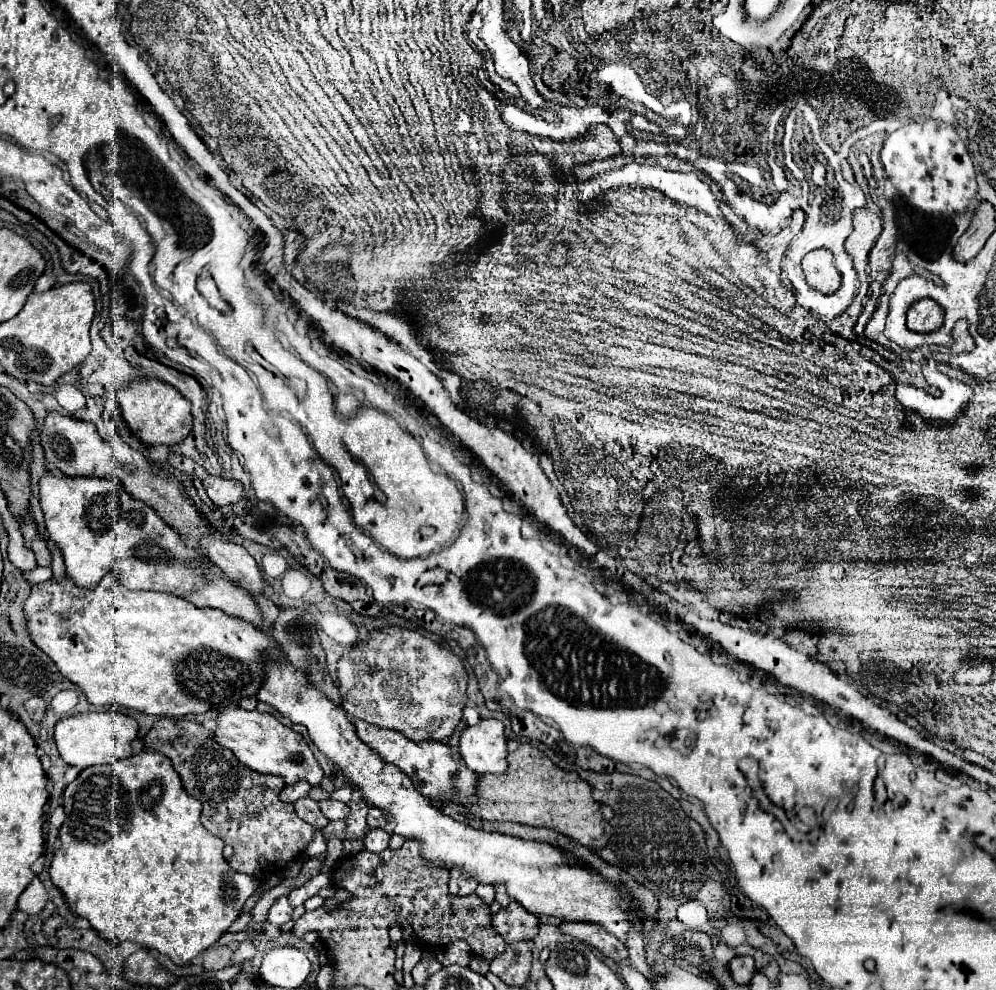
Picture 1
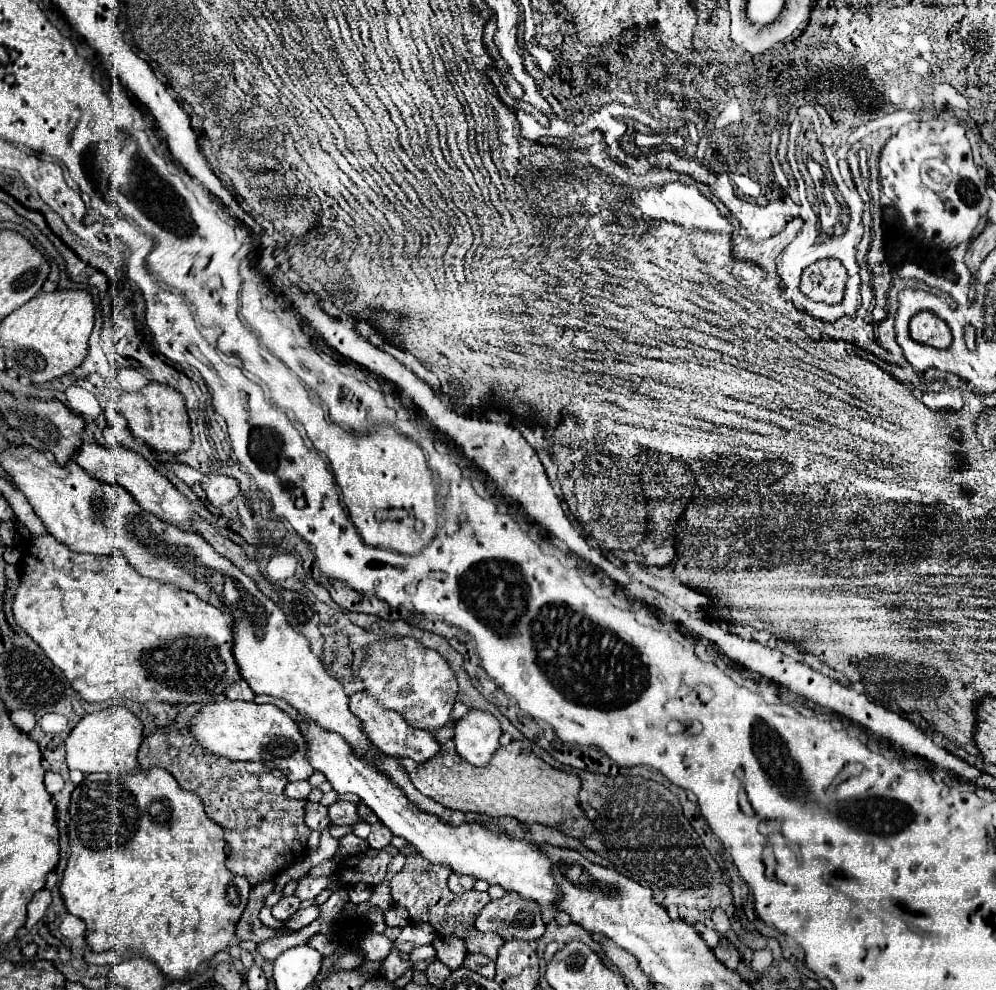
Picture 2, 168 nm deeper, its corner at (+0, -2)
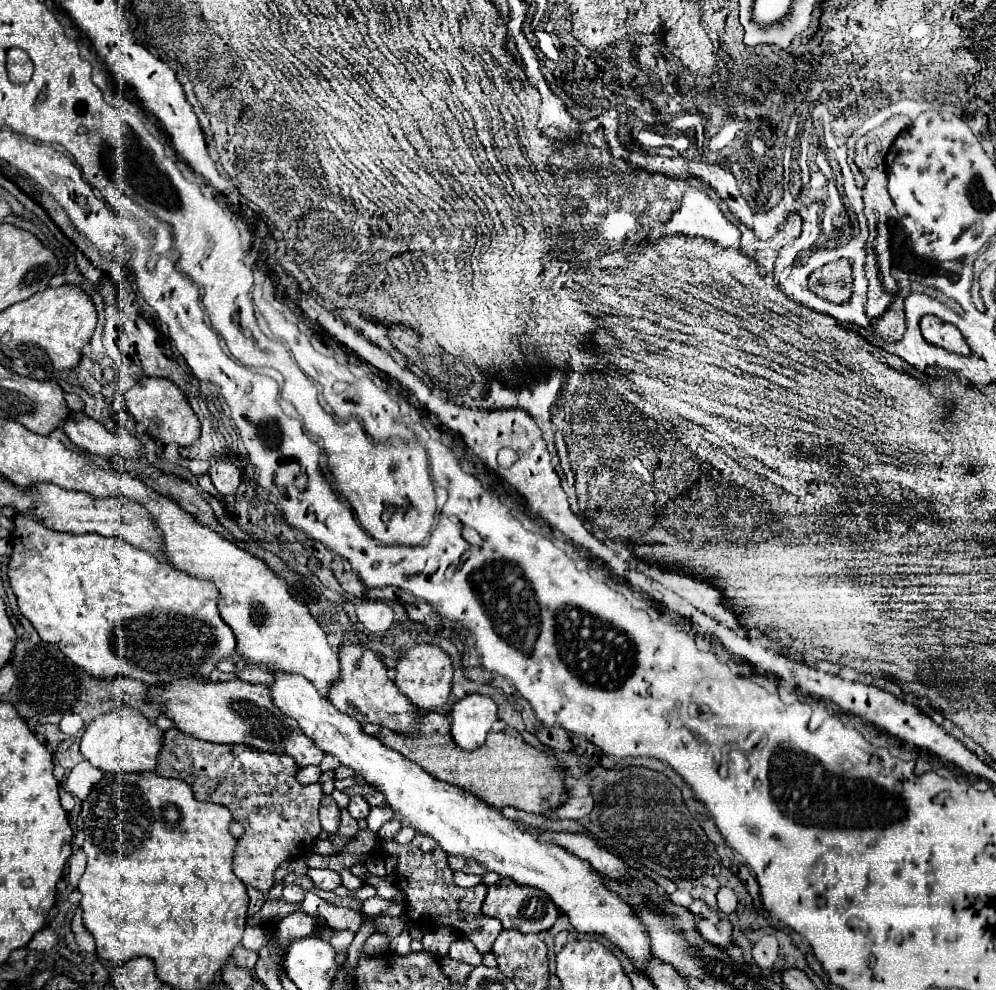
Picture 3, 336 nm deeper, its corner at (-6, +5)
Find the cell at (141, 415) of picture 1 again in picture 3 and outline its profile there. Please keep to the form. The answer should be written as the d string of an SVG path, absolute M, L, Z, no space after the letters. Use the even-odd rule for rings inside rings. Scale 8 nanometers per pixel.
M142 376L126 394L126 410L132 414L132 418L140 424L144 424L146 432L164 444L174 442L178 446L192 446L200 438L200 420L196 418L194 410L188 404L188 398L184 392L166 378L150 378Z

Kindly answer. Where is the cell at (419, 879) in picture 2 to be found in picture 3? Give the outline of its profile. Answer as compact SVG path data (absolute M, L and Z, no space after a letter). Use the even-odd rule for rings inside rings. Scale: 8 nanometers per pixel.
M394 818L378 830L378 838L384 842L382 850L388 856L398 856L396 878L398 886L406 896L406 914L418 928L452 928L470 938L470 942L484 954L492 950L496 936L502 930L500 920L482 914L482 900L486 896L486 886L478 884L474 888L460 888L452 880L452 870L448 868L446 852L424 834L416 834L410 844L396 844L392 838L398 834L400 822Z

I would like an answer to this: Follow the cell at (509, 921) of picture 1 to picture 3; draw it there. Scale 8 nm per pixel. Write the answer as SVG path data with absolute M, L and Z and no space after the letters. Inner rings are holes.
M500 878L496 884L488 886L488 894L484 898L482 912L490 918L498 918L504 928L516 928L524 934L550 930L552 924L556 922L556 918L560 916L560 910L556 908L556 904L550 900L548 894L544 894L532 886L520 886L510 878Z

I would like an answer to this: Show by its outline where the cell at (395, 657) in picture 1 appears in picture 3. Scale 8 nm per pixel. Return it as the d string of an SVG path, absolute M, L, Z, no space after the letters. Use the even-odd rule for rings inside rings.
M416 644L402 652L398 664L396 664L396 674L394 674L394 684L402 694L410 698L410 702L420 708L420 710L436 710L448 702L450 690L452 690L452 664L448 654L434 646L434 644Z

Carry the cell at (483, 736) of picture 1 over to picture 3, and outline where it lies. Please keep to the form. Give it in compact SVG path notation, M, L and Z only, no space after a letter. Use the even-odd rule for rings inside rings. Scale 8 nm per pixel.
M466 694L450 710L450 734L464 750L474 750L484 744L486 734L496 722L496 704L484 694Z

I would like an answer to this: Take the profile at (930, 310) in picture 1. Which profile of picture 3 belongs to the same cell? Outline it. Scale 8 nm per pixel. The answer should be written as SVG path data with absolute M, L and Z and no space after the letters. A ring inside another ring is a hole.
M924 316L920 320L920 330L926 342L940 346L948 352L956 352L962 356L970 356L970 348L966 344L966 340L962 338L960 330L948 322L942 322L936 316Z

